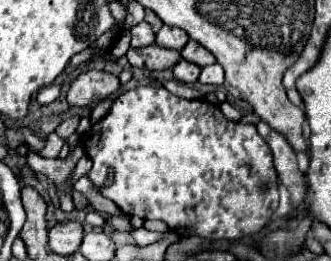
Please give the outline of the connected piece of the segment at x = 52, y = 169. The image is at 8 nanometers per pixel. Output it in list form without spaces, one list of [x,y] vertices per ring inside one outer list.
[[[78,144],[66,158],[54,158],[54,160],[50,160],[50,158],[42,158],[36,152],[30,152],[28,154],[28,164],[30,164],[30,168],[34,172],[44,174],[62,194],[72,196],[74,190],[72,190],[70,178],[72,178],[72,172],[74,172],[74,168],[76,168],[76,164],[78,164],[78,160],[82,156],[86,156],[86,150],[84,150],[82,144]]]

